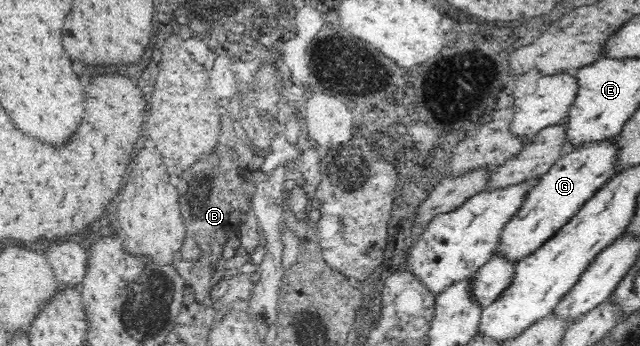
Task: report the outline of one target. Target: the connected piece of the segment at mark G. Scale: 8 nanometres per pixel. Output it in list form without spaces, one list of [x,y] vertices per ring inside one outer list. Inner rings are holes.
[[[616,139],[561,155],[551,170],[541,176],[525,194],[519,211],[503,224],[493,256],[515,264],[535,253],[563,225],[567,224],[605,183],[613,177],[616,159]]]

